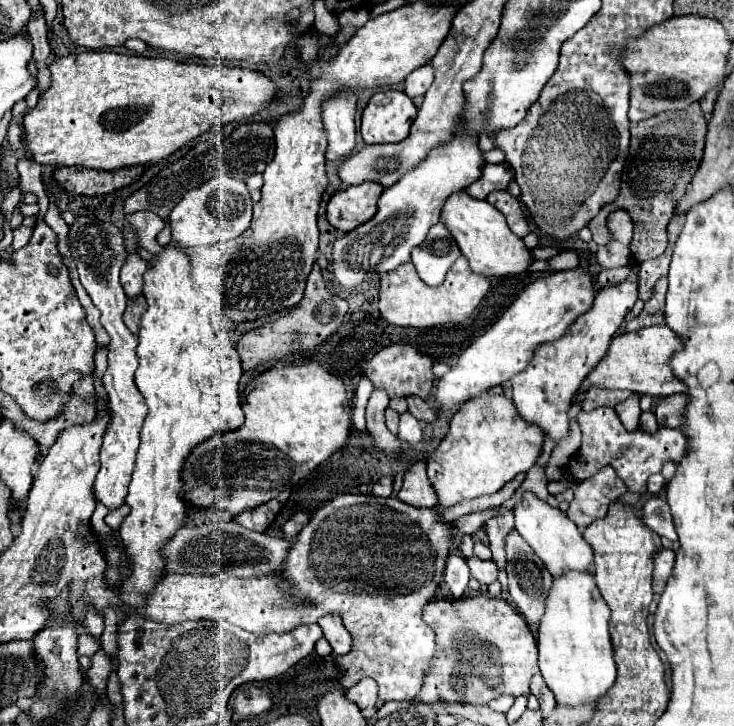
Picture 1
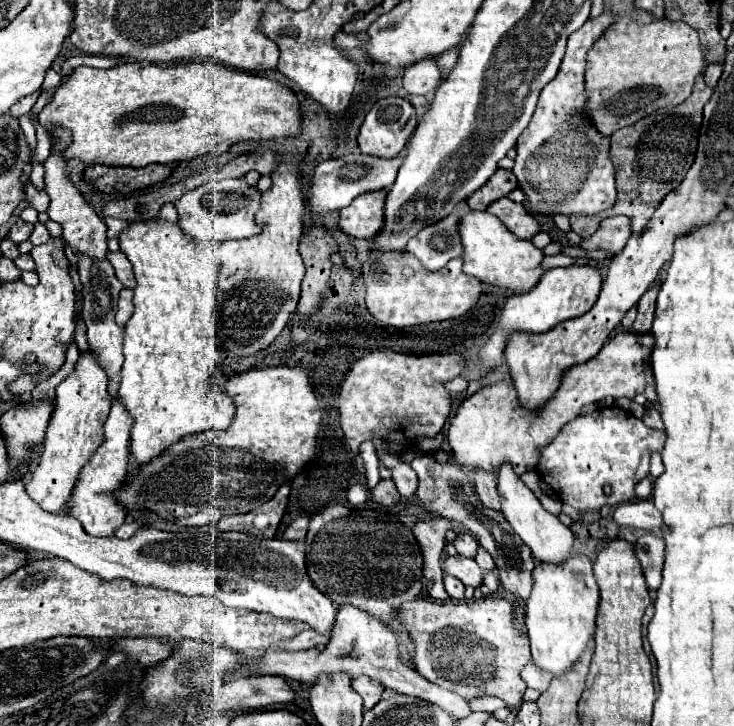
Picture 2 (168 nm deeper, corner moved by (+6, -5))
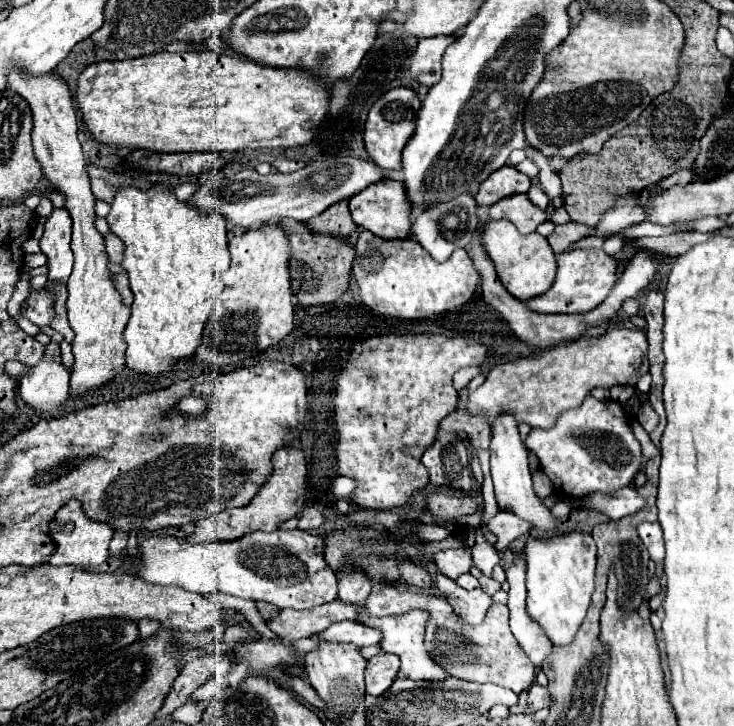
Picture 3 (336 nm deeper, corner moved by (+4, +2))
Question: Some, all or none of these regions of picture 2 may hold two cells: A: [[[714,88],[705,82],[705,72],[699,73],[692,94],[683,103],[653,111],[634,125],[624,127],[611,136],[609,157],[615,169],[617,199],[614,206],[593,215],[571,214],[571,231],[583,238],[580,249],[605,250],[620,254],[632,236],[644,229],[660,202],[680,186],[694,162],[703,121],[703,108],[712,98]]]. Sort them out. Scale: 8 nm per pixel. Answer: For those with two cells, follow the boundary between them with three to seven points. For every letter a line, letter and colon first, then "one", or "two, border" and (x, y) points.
A: two, border (633, 233), (630, 229), (630, 220), (619, 213), (604, 218), (592, 234), (583, 238)

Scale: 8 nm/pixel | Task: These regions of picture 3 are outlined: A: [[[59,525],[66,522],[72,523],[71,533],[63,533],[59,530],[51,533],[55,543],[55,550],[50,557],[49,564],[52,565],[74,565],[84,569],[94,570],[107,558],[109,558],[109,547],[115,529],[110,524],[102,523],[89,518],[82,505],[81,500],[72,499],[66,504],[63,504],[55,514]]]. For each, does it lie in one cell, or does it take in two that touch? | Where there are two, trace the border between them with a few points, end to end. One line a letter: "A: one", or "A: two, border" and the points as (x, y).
A: one

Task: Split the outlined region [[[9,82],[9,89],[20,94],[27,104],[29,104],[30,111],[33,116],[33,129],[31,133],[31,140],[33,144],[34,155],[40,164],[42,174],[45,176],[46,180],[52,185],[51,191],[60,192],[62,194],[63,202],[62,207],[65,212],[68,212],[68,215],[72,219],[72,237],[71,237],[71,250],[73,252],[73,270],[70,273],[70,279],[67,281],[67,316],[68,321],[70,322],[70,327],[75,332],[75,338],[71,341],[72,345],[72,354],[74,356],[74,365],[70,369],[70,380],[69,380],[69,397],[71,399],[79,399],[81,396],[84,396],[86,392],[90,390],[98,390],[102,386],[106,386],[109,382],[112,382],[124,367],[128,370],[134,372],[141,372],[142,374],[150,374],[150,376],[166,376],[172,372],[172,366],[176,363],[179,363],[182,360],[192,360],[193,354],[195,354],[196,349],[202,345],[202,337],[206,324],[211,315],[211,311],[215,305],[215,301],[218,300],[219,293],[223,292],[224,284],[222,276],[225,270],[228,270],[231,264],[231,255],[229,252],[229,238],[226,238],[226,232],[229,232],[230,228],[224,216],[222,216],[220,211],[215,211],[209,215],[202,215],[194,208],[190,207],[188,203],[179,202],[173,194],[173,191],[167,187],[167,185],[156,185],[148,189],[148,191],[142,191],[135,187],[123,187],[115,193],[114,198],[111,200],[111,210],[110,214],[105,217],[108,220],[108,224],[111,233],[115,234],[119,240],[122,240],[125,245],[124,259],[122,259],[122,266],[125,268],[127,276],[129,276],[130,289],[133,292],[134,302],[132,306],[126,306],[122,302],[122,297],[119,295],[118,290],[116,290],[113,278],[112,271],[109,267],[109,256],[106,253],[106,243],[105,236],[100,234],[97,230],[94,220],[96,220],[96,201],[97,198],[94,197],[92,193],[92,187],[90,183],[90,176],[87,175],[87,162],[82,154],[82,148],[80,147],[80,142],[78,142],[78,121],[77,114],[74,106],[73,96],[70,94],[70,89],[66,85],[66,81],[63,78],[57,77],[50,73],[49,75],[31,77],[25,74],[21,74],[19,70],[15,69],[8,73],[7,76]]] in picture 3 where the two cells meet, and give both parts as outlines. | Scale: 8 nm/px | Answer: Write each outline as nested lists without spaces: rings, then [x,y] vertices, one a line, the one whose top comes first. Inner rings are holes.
[[[15,69],[8,73],[7,76],[8,82],[9,82],[9,89],[12,89],[12,91],[20,94],[24,100],[26,100],[27,104],[29,104],[30,111],[33,116],[33,129],[31,133],[31,140],[33,144],[33,151],[34,155],[36,155],[36,159],[38,160],[38,163],[40,164],[42,174],[45,176],[46,180],[50,182],[52,185],[51,191],[60,192],[62,194],[63,199],[65,199],[65,202],[63,202],[62,207],[64,208],[65,212],[68,212],[68,215],[72,219],[72,237],[71,237],[71,250],[73,252],[73,270],[70,273],[70,279],[67,281],[67,292],[69,296],[67,296],[67,316],[68,321],[70,322],[70,327],[75,332],[75,338],[73,338],[73,341],[71,341],[72,345],[72,354],[74,356],[74,365],[70,369],[70,380],[69,380],[69,397],[71,399],[79,399],[81,396],[84,396],[86,392],[90,392],[90,390],[98,390],[98,388],[102,388],[102,386],[106,386],[109,382],[112,382],[122,370],[124,370],[125,367],[125,352],[127,350],[127,344],[125,342],[125,338],[123,336],[124,329],[126,324],[128,323],[128,319],[130,319],[131,316],[131,307],[126,306],[122,302],[122,297],[119,295],[118,290],[116,290],[113,278],[112,278],[112,271],[110,271],[109,267],[109,256],[107,256],[106,253],[106,243],[105,236],[100,234],[100,232],[97,230],[94,220],[96,220],[96,201],[97,198],[94,197],[94,194],[92,193],[92,187],[90,183],[90,176],[87,175],[87,162],[84,158],[84,154],[82,154],[82,148],[80,147],[80,142],[78,142],[78,121],[77,121],[77,114],[74,106],[74,100],[73,96],[70,94],[70,89],[68,89],[68,86],[66,85],[66,81],[64,81],[63,78],[57,77],[57,75],[53,75],[53,73],[50,73],[49,75],[44,76],[37,76],[37,77],[31,77],[25,74],[21,74],[19,70]]]
[[[156,185],[142,191],[135,187],[123,187],[115,193],[114,198],[111,200],[110,214],[105,217],[111,233],[115,234],[119,240],[122,240],[125,245],[124,259],[122,259],[122,266],[125,268],[127,276],[129,276],[130,289],[133,292],[134,302],[131,306],[131,316],[125,326],[123,336],[127,344],[125,352],[125,368],[134,372],[141,372],[142,374],[150,374],[150,376],[166,376],[172,372],[172,366],[182,360],[192,360],[193,354],[196,349],[202,345],[202,337],[206,324],[211,315],[211,311],[218,300],[219,293],[223,292],[224,284],[222,276],[225,270],[228,270],[231,264],[231,255],[229,252],[229,238],[226,238],[226,232],[230,228],[224,216],[220,211],[215,211],[209,215],[202,215],[194,208],[190,207],[188,203],[179,202],[174,196],[173,191],[167,185]]]

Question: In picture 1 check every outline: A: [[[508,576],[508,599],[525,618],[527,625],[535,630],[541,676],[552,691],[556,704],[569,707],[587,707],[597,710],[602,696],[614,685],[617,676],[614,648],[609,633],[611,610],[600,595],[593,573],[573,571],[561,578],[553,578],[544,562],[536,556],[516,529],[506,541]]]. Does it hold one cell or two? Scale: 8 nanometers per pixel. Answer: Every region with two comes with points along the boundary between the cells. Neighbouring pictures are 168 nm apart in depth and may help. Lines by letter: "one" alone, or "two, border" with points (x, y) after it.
A: two, border (553, 578), (552, 587), (545, 600), (545, 608), (541, 615), (540, 624), (535, 630)

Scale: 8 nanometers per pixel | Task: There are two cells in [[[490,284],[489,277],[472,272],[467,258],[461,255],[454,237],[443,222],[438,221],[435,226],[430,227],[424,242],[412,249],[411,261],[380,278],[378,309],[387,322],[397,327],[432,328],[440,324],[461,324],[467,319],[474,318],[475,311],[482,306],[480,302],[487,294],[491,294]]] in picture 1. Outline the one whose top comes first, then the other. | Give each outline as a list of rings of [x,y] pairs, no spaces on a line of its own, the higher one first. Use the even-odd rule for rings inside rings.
[[[443,222],[431,226],[426,239],[412,249],[411,261],[418,277],[427,286],[441,286],[450,266],[461,256],[454,237]]]
[[[464,255],[450,266],[441,286],[427,286],[415,270],[412,261],[398,266],[380,278],[378,309],[381,316],[397,327],[432,328],[440,324],[456,325],[474,318],[480,302],[491,294],[489,277],[472,272]]]

